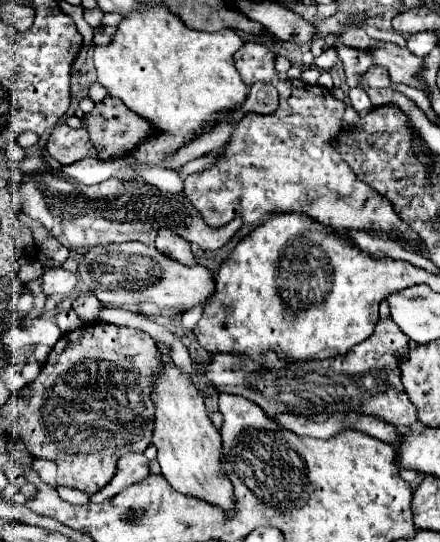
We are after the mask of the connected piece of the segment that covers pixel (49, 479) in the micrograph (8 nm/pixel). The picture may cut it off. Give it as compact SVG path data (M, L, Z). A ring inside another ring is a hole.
M34 459L34 461L32 461L32 467L34 467L34 471L40 475L40 479L42 479L44 483L50 483L52 487L56 485L56 479L54 479L54 475L52 475L52 461Z

